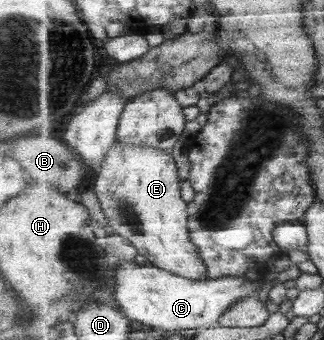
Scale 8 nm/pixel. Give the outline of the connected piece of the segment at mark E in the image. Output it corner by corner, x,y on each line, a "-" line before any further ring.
119,141
109,151
105,162
95,172
95,176
93,189
98,193
99,203
108,217
108,225
115,234
128,239
155,267
193,281
208,278
208,267
200,249
192,240
189,229
189,203
183,201
181,197
180,170
172,154
156,147
137,147

